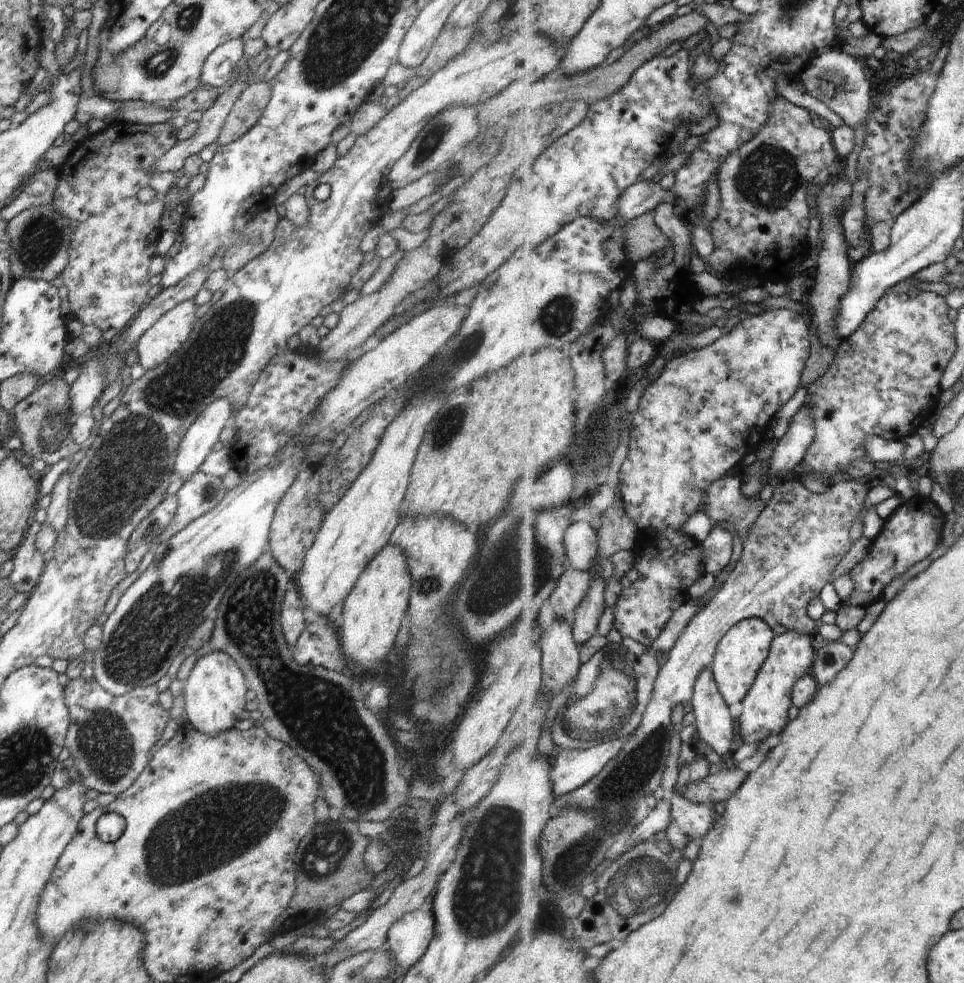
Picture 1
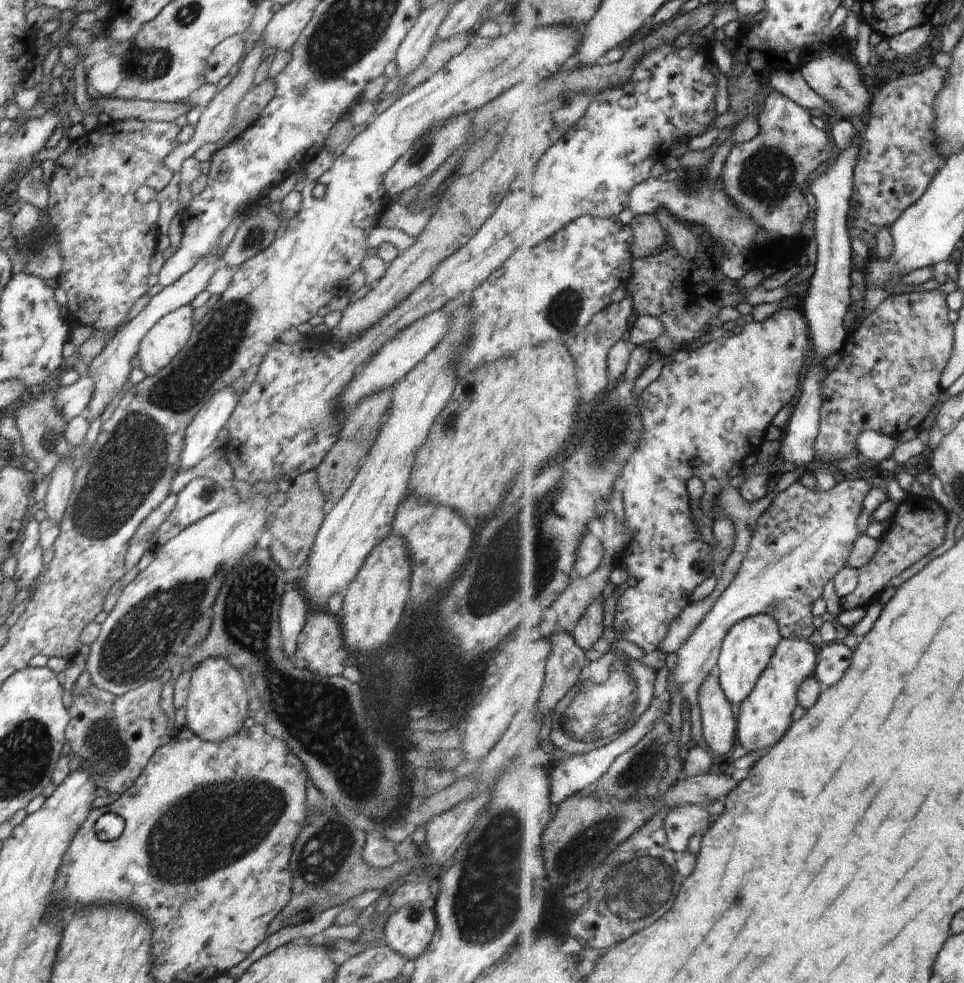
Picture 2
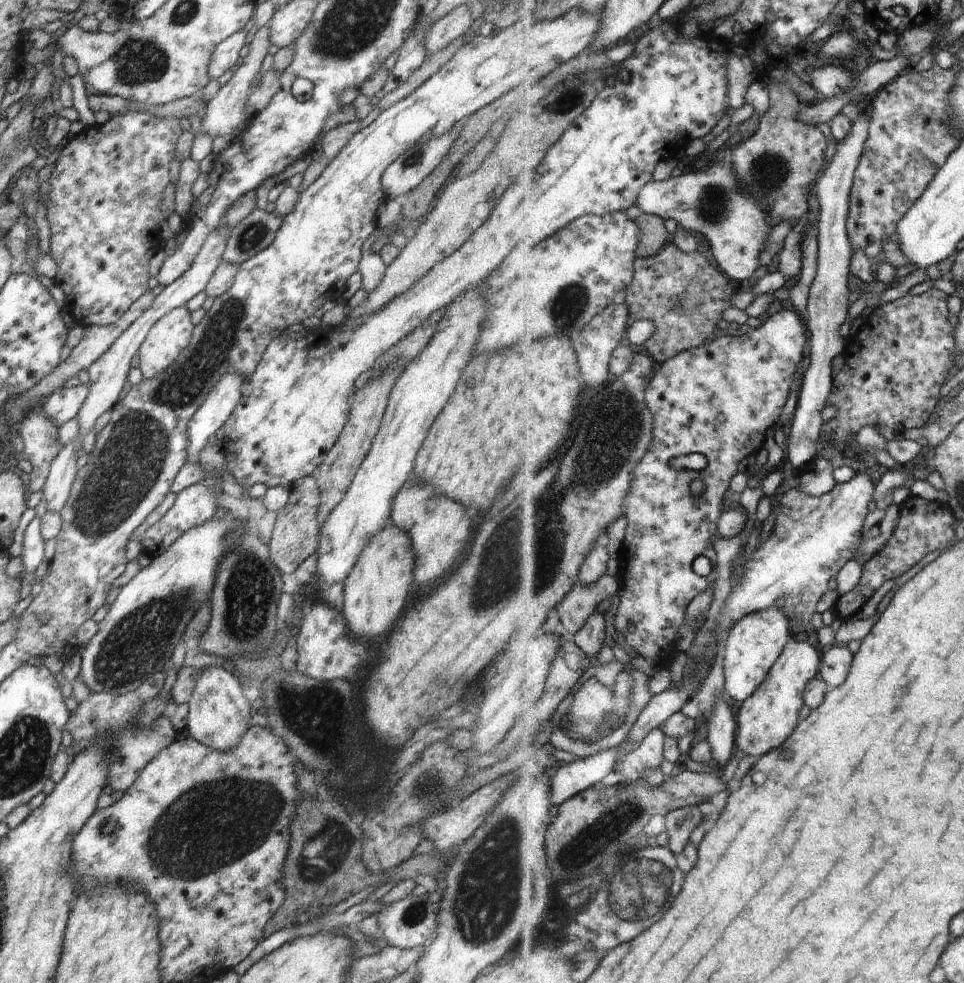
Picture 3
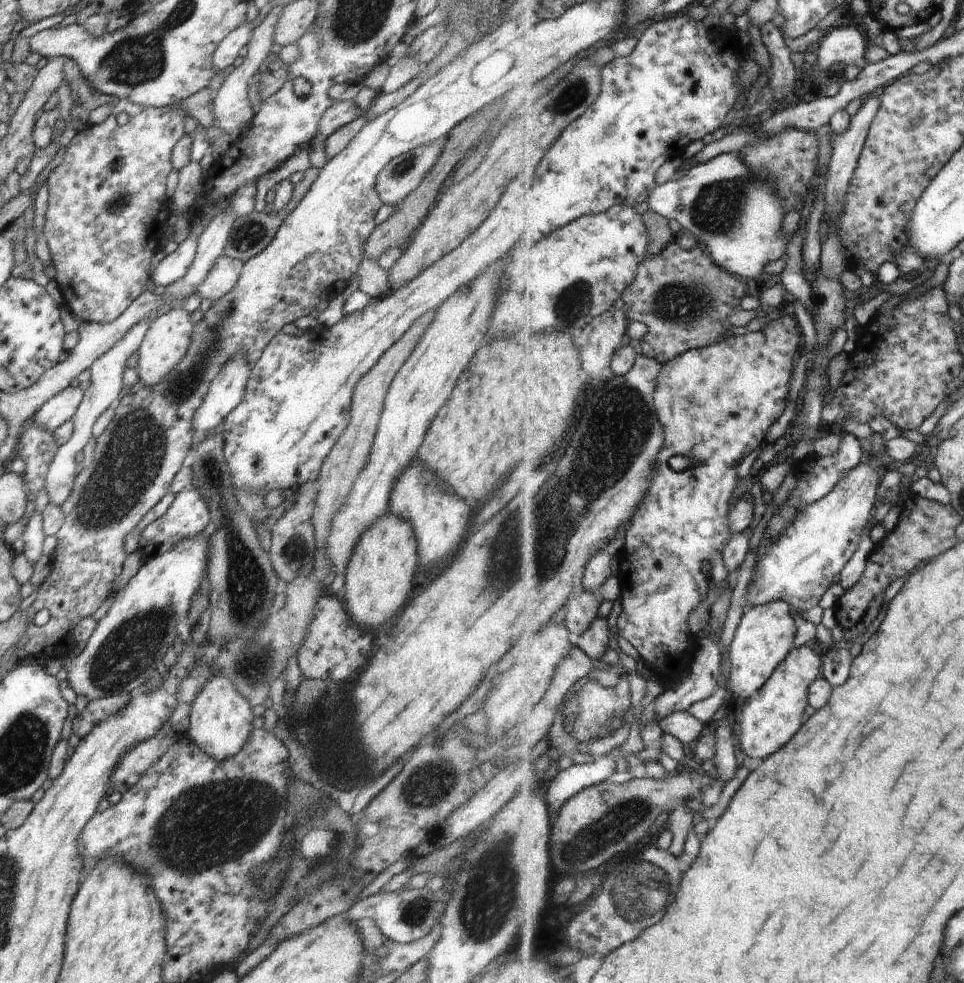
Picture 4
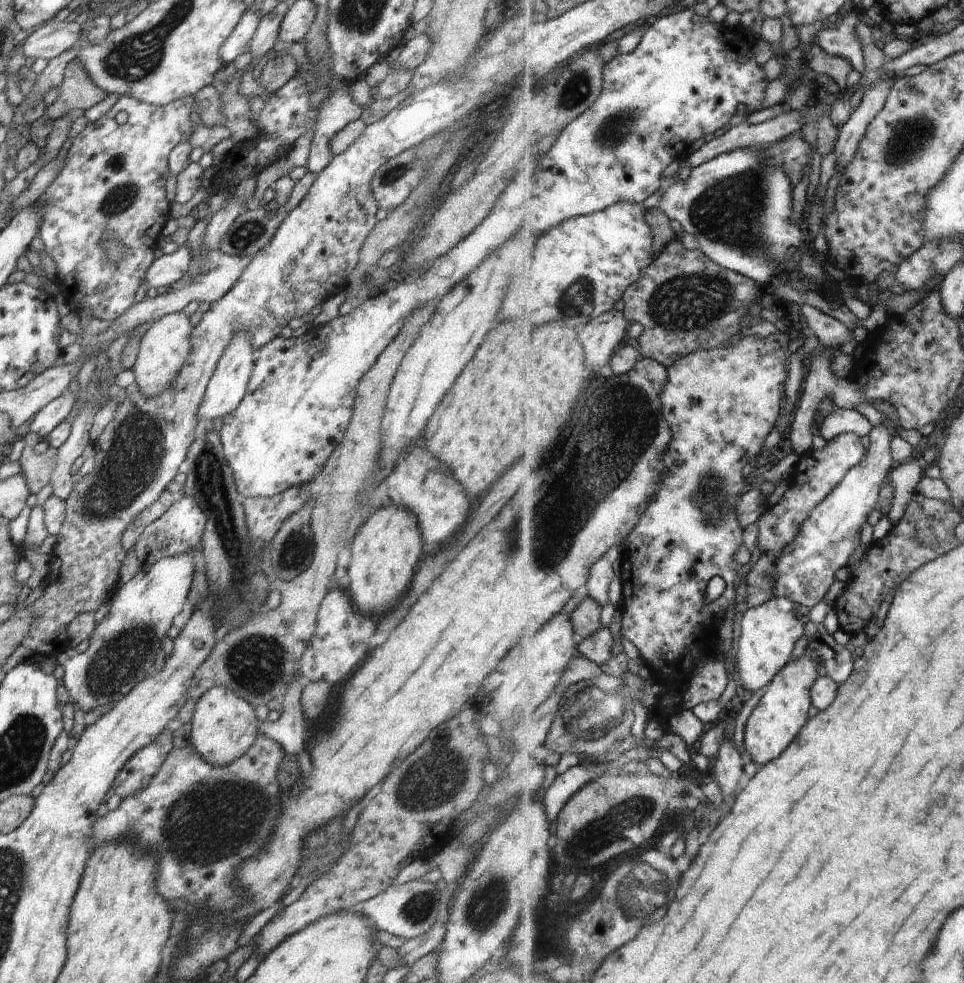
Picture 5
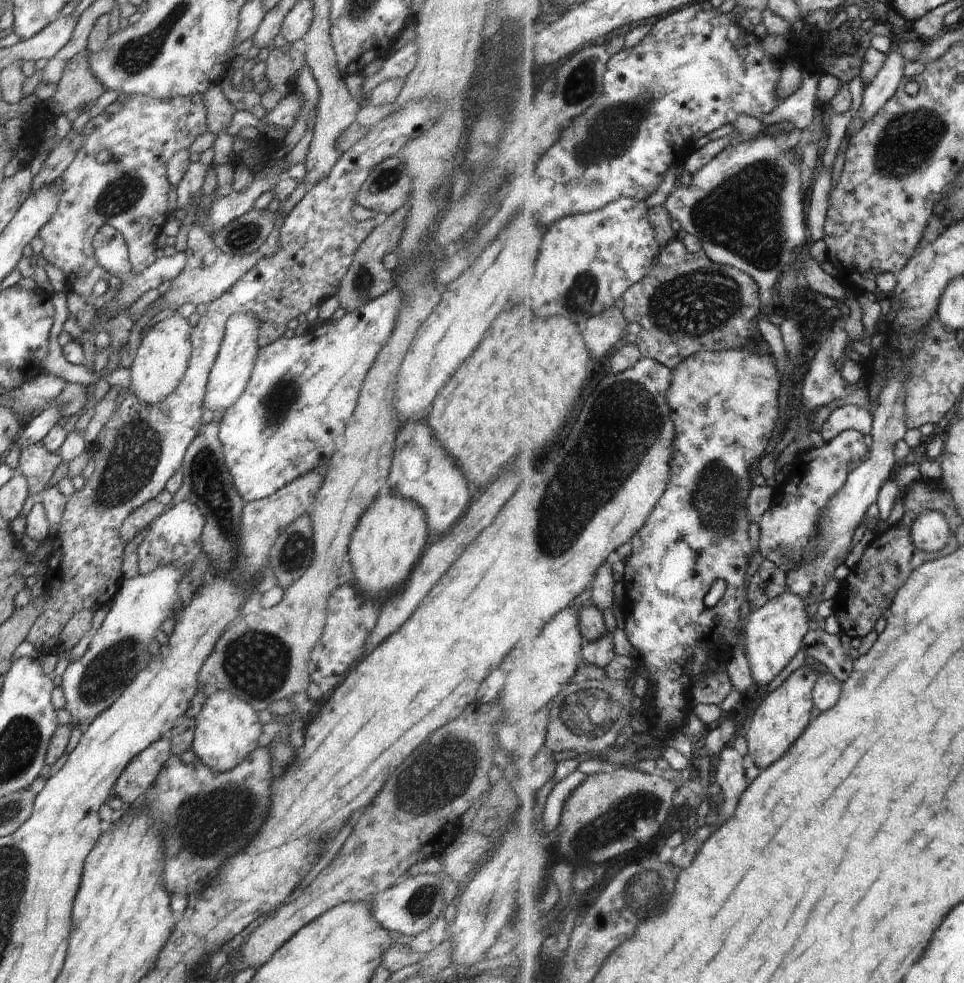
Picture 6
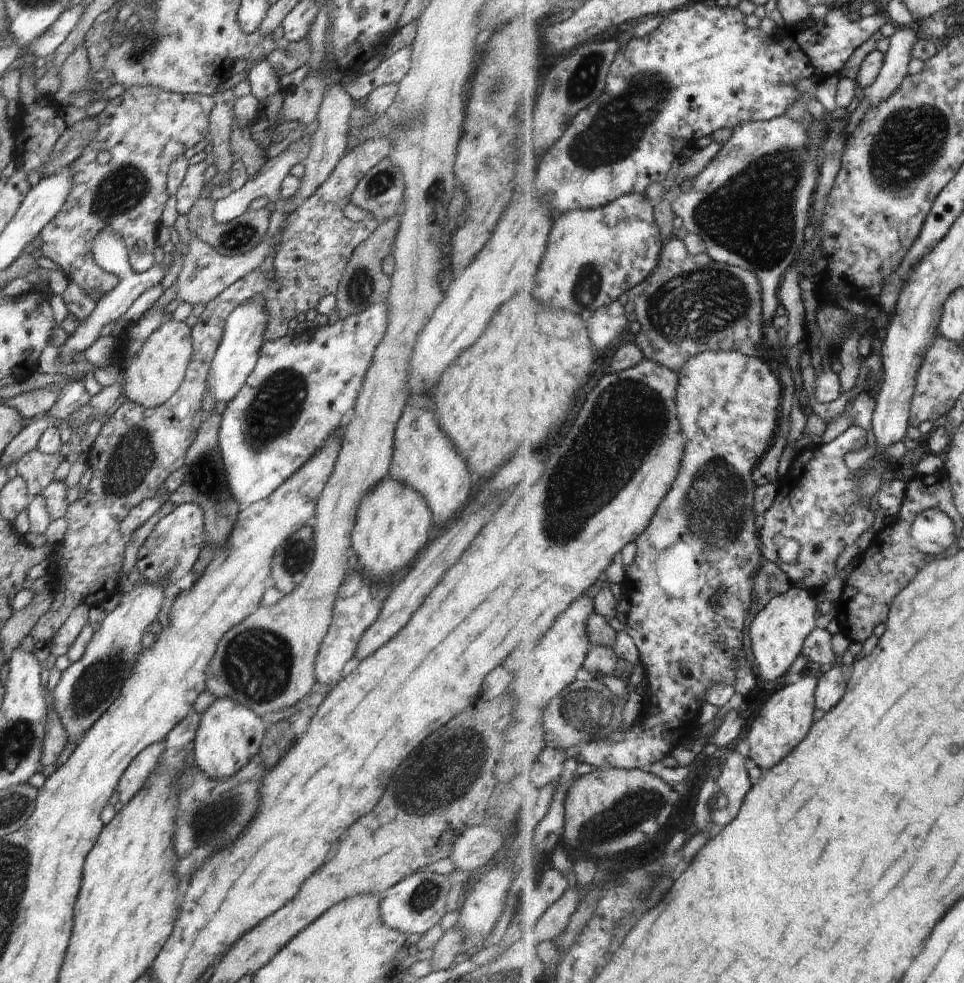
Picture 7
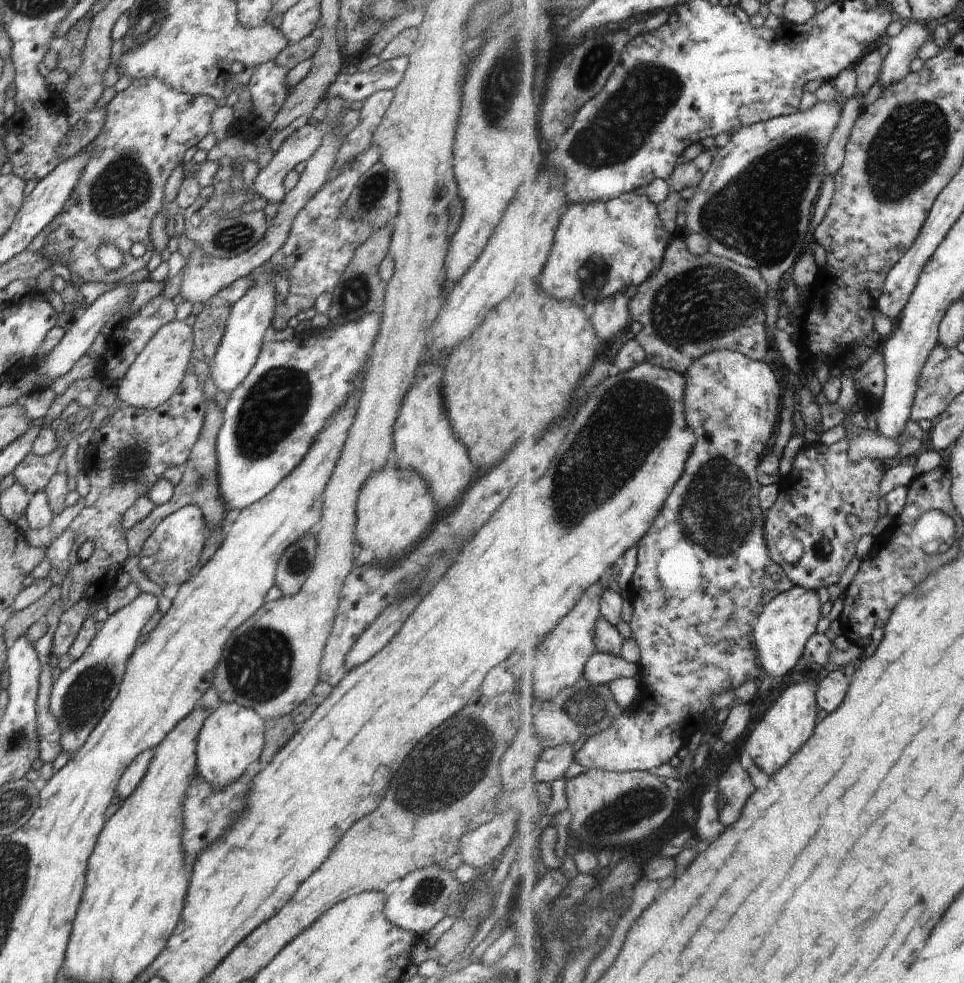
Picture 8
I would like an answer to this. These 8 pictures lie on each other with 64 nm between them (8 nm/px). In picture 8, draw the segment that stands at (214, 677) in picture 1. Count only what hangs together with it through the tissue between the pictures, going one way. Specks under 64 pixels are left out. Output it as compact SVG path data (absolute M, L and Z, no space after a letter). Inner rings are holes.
M223 703L204 720L196 740L197 775L214 788L226 788L242 778L264 748L265 720L238 703Z

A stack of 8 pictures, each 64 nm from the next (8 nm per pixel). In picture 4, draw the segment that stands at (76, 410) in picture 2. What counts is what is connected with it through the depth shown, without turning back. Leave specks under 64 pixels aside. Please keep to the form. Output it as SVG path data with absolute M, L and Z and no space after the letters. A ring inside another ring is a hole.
M68 387L50 398L33 416L34 424L46 428L48 432L56 430L61 424L74 416L79 404L82 402L84 392L80 387Z

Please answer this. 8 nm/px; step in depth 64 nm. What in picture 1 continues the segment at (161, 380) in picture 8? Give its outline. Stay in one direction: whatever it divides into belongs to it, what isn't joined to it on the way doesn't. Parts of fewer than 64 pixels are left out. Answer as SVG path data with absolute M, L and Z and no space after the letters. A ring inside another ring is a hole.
M194 299L178 304L142 334L135 348L145 370L163 364L184 346L194 330L197 308Z

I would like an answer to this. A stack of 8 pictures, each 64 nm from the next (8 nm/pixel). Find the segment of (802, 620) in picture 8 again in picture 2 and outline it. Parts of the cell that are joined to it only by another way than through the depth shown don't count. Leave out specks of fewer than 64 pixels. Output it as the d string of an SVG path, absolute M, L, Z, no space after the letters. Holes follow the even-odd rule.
M769 615L748 618L732 628L731 635L723 643L717 669L721 686L730 703L743 705L752 692L755 692L760 678L772 663L776 648L783 638L780 624Z

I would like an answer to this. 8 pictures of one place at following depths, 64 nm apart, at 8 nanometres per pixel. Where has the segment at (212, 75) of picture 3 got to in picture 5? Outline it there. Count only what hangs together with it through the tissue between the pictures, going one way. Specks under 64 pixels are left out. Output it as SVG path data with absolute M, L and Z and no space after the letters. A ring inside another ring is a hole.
M256 8L246 10L238 25L232 30L230 37L225 40L219 49L220 61L224 64L232 63L237 56L242 54L246 44L254 37L259 26L259 16Z

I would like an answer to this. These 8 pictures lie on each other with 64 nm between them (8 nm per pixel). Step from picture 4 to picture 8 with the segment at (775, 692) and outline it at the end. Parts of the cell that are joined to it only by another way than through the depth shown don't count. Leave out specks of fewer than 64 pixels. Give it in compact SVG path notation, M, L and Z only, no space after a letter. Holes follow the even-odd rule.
M812 681L792 685L766 711L763 719L751 732L746 744L746 758L762 766L768 774L778 772L802 746L814 736L818 726L819 700Z

